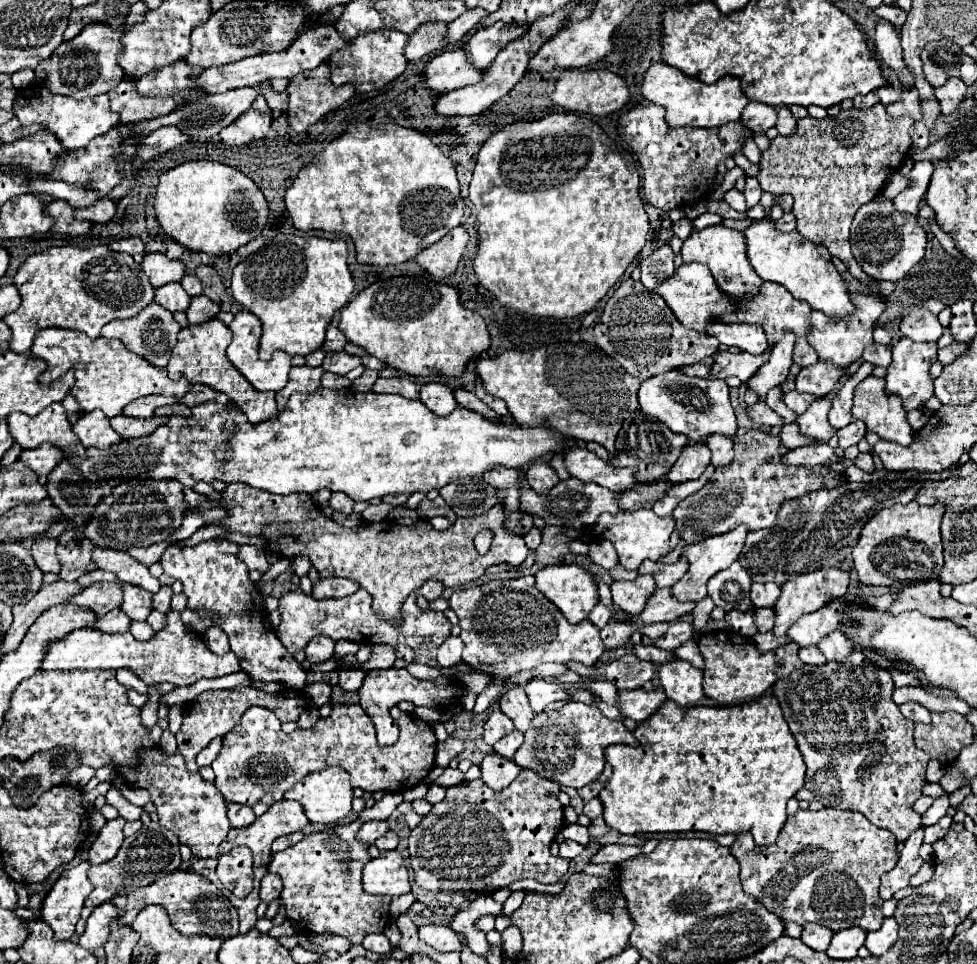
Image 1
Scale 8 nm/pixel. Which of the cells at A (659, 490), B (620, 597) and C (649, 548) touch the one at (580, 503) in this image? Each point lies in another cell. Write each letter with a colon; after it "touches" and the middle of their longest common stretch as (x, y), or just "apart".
A: touches (617, 502)
B: apart
C: touches (601, 514)

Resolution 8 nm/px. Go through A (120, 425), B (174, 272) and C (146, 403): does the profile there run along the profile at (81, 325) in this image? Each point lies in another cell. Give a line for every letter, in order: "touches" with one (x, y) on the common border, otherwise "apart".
A: apart
B: touches (146, 275)
C: apart

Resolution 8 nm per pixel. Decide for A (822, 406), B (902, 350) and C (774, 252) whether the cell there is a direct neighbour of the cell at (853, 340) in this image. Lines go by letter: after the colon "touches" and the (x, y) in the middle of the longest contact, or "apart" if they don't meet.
A: apart
B: apart
C: touches (841, 316)

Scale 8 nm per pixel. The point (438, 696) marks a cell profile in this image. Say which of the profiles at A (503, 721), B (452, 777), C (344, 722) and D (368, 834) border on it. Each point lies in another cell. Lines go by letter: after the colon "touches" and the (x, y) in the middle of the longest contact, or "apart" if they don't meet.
A: apart
B: apart
C: touches (374, 725)
D: apart

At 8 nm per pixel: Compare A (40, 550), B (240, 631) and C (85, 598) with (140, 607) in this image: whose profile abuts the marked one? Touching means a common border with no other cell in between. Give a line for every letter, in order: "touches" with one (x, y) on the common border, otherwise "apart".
A: apart
B: apart
C: touches (122, 595)

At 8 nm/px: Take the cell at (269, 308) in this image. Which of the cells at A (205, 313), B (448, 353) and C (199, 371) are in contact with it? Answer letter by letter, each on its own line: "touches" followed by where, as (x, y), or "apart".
A: apart
B: touches (344, 305)
C: apart

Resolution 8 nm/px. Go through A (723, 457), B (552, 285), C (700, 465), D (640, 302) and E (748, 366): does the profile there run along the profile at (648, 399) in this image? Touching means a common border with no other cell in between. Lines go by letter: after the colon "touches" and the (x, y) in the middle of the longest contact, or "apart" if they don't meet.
A: touches (719, 434)
B: apart
C: touches (697, 442)
D: touches (659, 374)
E: touches (716, 378)

